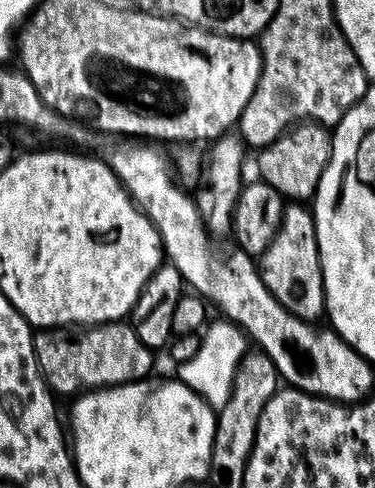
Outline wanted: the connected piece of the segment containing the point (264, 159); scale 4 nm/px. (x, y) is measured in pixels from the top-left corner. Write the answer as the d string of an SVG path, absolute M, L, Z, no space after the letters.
M302 124L287 130L275 142L270 142L257 151L257 177L276 188L276 192L280 192L283 199L313 199L314 193L318 191L320 176L324 176L324 168L330 159L331 137L331 131L322 124Z

